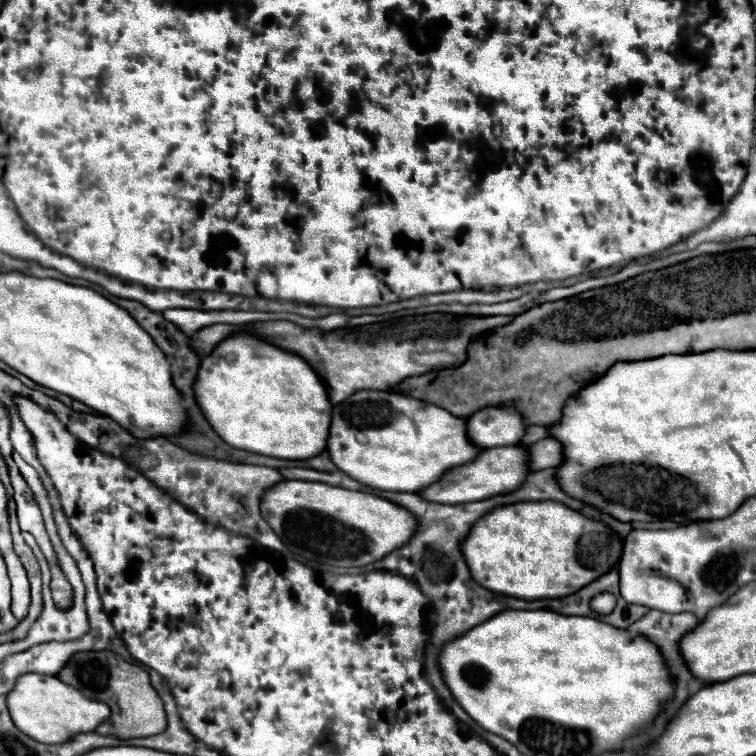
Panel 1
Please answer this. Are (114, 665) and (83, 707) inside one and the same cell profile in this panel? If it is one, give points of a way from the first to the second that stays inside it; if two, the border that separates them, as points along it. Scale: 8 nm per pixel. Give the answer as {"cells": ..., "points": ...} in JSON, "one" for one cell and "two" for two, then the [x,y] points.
{"cells":"two","points":[[57,676],[62,682],[77,688],[87,697],[108,704],[111,716],[108,720],[102,722],[96,731]]}

